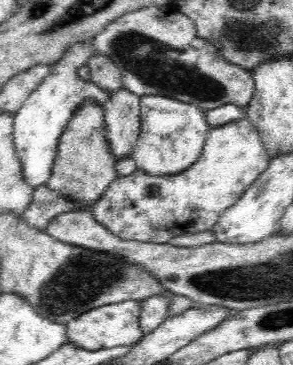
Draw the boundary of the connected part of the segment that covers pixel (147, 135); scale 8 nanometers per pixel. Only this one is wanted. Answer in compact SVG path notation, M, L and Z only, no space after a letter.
M160 94L140 97L141 132L132 157L137 169L153 176L186 171L201 156L210 131L206 112L200 106Z

